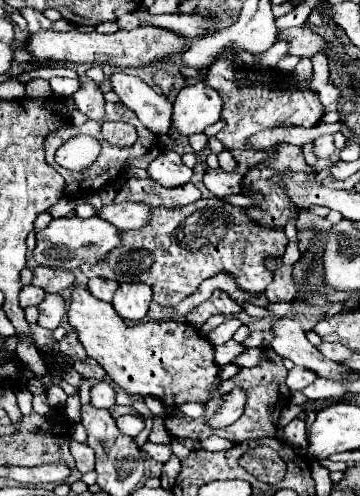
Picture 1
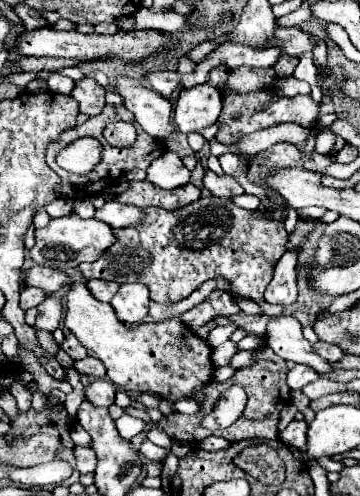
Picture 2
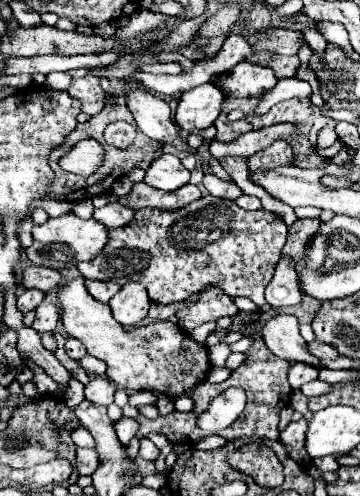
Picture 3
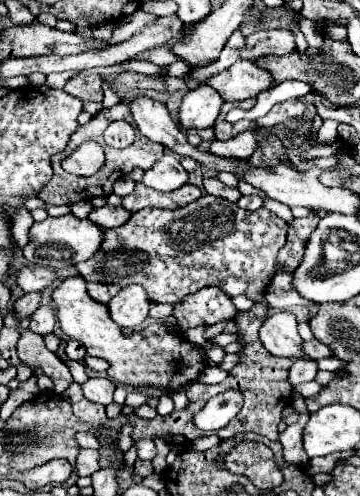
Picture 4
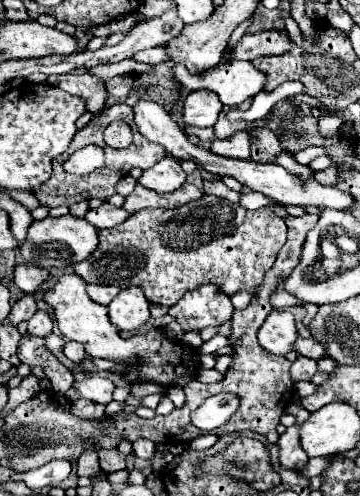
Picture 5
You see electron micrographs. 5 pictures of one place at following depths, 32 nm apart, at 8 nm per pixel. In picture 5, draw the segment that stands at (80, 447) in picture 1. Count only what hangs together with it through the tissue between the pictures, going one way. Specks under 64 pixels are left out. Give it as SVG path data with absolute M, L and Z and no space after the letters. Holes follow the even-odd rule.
M84 450L78 458L78 476L92 478L96 472L100 472L96 450Z

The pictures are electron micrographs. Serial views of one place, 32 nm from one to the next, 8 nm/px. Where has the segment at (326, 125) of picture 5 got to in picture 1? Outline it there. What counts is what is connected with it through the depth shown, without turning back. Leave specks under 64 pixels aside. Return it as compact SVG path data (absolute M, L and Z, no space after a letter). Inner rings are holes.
M320 136L318 140L314 140L314 154L318 158L326 158L332 160L336 156L336 146L334 146L334 138L332 136Z

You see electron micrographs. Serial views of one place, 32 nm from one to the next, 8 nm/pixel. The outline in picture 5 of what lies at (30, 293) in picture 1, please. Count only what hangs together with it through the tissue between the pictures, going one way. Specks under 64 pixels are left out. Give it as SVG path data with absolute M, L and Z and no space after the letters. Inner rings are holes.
M26 294L26 296L22 296L22 298L12 306L12 312L10 312L10 322L12 322L12 326L18 326L22 320L28 320L36 310L38 310L38 298L36 298L36 294Z

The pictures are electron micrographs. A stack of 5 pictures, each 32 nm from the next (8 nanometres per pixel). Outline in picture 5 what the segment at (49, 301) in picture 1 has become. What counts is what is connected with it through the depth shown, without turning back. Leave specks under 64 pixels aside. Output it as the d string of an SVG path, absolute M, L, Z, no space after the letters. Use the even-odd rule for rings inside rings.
M36 310L36 314L28 320L28 332L34 336L48 336L52 334L54 318L48 310Z

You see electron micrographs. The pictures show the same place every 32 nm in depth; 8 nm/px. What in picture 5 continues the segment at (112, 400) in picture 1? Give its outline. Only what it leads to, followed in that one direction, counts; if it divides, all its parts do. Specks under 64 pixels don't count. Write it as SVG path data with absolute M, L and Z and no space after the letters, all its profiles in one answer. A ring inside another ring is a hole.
M88 376L82 382L74 382L78 388L80 396L98 404L110 404L112 402L112 392L114 392L114 382L108 376Z

